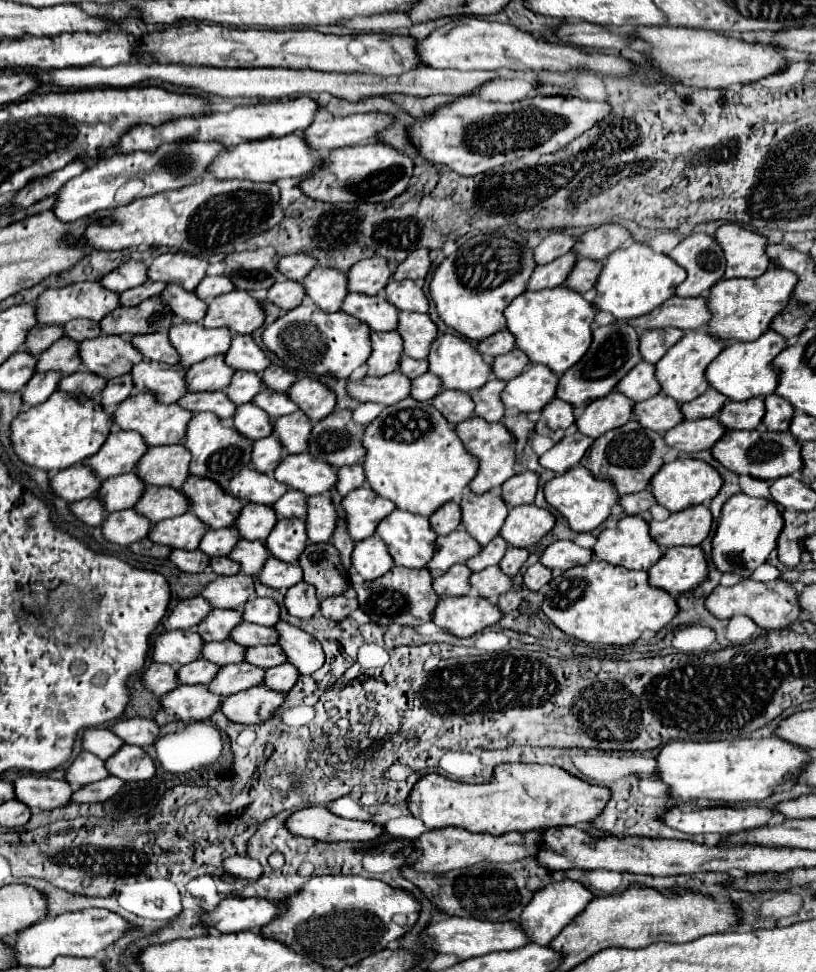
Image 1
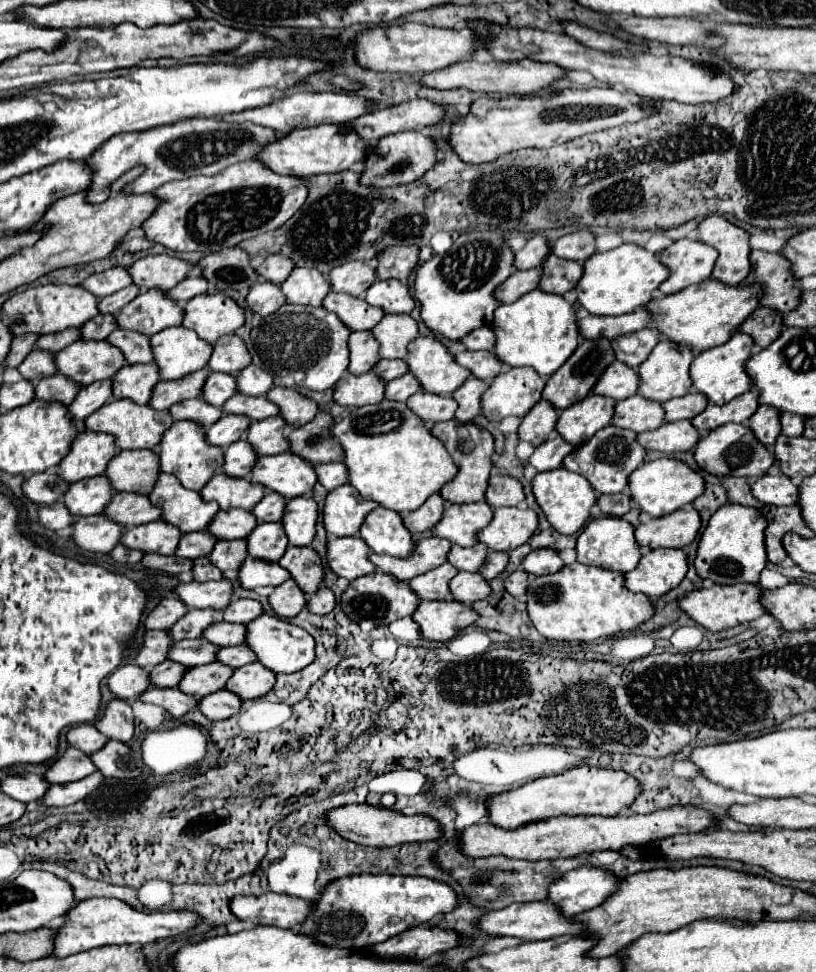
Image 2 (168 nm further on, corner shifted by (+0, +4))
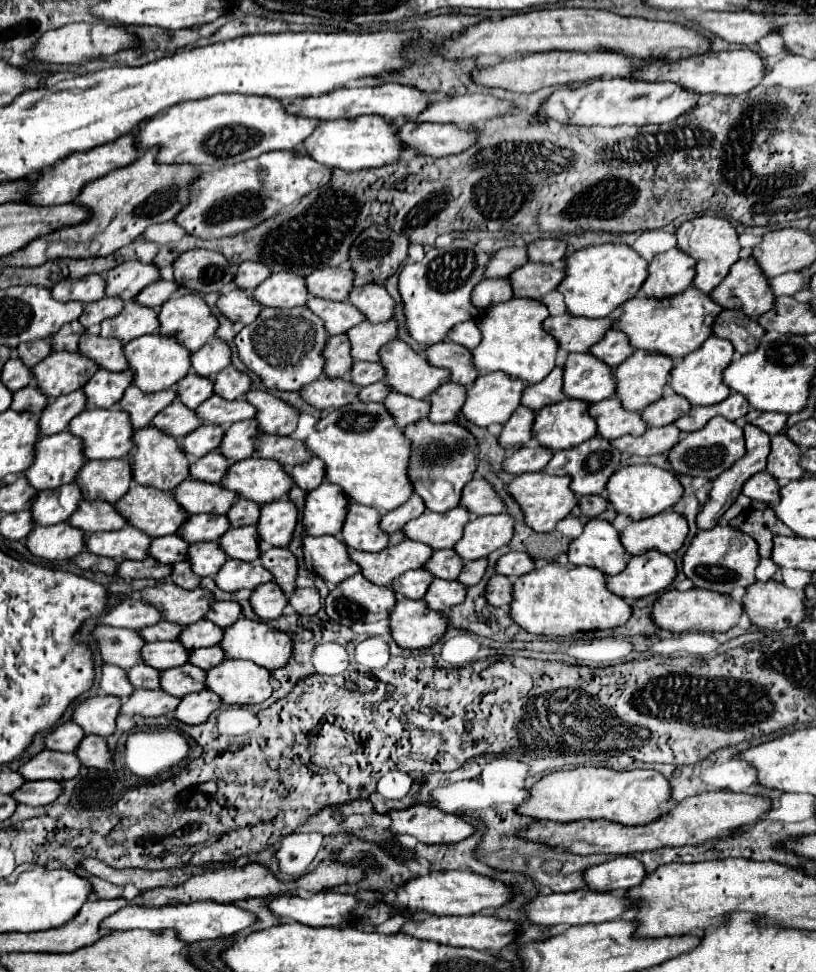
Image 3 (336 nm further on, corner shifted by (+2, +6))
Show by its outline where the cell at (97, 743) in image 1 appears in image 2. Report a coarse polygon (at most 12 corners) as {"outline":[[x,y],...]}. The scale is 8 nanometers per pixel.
{"outline":[[77,725],[67,733],[71,747],[87,755],[109,741],[95,725]]}

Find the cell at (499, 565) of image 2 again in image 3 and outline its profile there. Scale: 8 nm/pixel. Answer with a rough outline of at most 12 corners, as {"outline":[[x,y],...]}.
{"outline":[[487,559],[463,565],[457,581],[465,587],[481,581]]}

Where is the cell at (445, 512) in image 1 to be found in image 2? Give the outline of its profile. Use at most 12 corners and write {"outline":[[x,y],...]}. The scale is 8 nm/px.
{"outline":[[435,493],[403,515],[413,533],[431,531],[443,519],[445,499]]}

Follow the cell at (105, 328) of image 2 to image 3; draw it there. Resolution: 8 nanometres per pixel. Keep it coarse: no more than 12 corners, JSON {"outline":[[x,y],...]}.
{"outline":[[67,323],[51,337],[53,351],[77,351],[83,327]]}

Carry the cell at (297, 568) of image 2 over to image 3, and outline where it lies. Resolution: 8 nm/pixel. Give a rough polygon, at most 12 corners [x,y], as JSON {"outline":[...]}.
{"outline":[[271,547],[261,563],[289,597],[297,577],[295,555]]}

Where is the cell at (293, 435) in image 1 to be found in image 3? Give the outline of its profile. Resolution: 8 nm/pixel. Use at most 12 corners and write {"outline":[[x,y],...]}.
{"outline":[[253,419],[227,427],[217,451],[229,461],[251,457]]}

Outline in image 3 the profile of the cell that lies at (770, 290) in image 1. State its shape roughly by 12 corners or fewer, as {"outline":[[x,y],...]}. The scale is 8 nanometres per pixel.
{"outline":[[685,289],[657,301],[637,295],[613,329],[633,349],[683,359],[723,311]]}

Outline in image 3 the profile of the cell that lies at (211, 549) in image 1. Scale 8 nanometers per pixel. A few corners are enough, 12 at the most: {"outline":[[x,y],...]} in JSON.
{"outline":[[169,535],[153,539],[149,557],[159,563],[185,559],[187,543]]}

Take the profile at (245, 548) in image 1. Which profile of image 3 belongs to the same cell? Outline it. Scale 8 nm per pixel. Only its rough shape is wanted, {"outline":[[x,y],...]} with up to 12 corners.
{"outline":[[217,541],[189,545],[187,561],[197,577],[213,577],[227,559]]}

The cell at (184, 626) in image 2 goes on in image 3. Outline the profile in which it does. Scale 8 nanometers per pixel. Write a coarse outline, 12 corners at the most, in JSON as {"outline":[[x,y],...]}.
{"outline":[[159,621],[139,631],[145,641],[175,641],[183,627]]}

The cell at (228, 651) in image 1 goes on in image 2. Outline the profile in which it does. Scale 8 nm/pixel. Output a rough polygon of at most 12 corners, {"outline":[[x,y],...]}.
{"outline":[[205,639],[175,641],[169,659],[181,665],[207,665],[219,645]]}

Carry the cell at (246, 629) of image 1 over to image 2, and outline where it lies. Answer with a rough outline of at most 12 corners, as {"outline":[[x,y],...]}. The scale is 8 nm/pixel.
{"outline":[[215,623],[203,637],[221,647],[241,645],[247,627]]}

